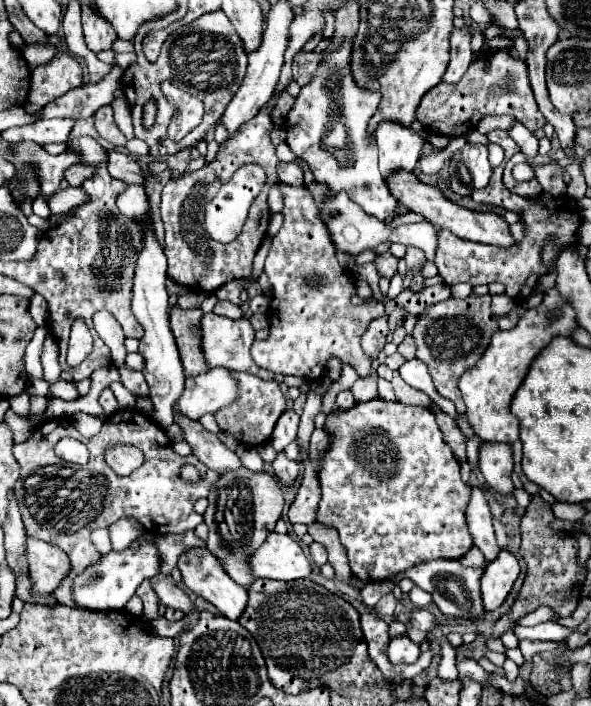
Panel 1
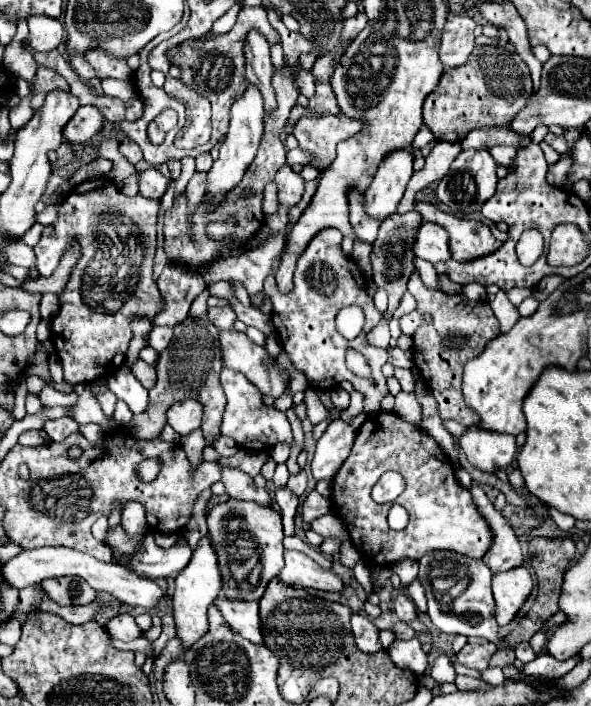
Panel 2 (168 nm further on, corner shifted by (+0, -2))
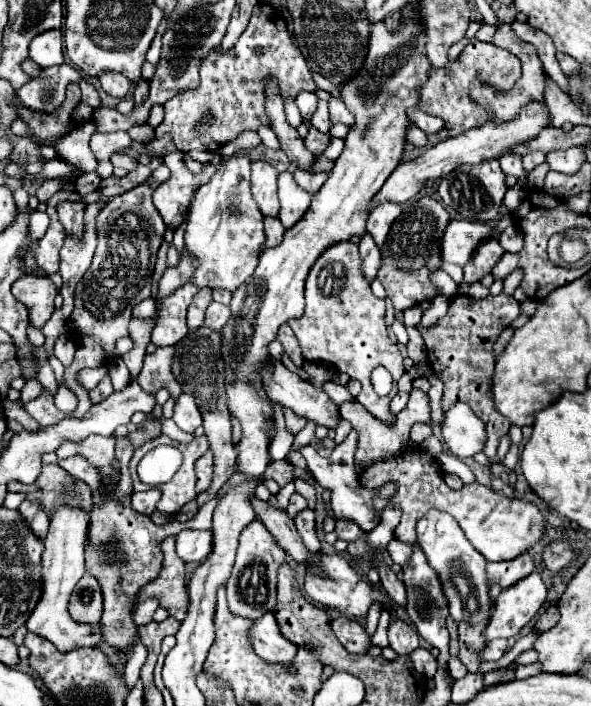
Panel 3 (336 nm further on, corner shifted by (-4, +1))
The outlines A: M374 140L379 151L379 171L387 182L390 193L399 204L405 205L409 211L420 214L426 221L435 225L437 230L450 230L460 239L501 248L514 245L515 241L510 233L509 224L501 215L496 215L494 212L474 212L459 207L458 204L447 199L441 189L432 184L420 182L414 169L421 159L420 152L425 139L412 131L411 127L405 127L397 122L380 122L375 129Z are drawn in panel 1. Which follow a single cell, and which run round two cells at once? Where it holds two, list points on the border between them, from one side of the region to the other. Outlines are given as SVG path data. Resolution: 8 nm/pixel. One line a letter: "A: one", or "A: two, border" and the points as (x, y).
A: two, border (413, 172), (397, 170), (386, 181)

